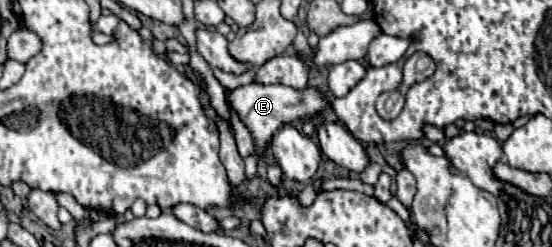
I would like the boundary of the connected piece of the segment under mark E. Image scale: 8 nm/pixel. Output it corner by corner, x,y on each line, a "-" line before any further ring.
252,82
246,86
238,86
234,90
228,90
226,96
228,106
232,108
232,112
238,114
238,118
246,124
246,128
250,130
252,138
254,138
254,154
258,157
258,161
262,156
262,152
266,150
272,134
282,128
284,124
290,124
298,118
306,118
306,116
316,116
318,112
322,112
326,100
322,98
322,94
316,88
304,88
304,90
294,90
288,86
262,86
260,82

